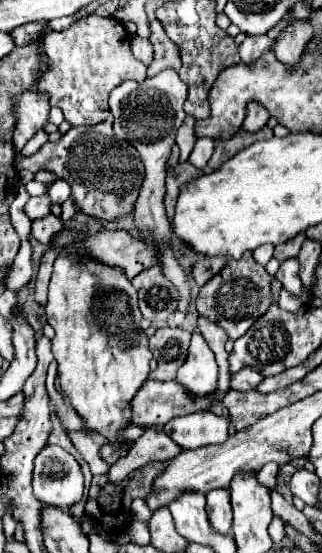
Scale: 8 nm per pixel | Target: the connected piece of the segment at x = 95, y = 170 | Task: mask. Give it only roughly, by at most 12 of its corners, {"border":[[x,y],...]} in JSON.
{"border":[[108,122],[74,126],[16,168],[72,186],[98,220],[134,210],[144,166]]}

